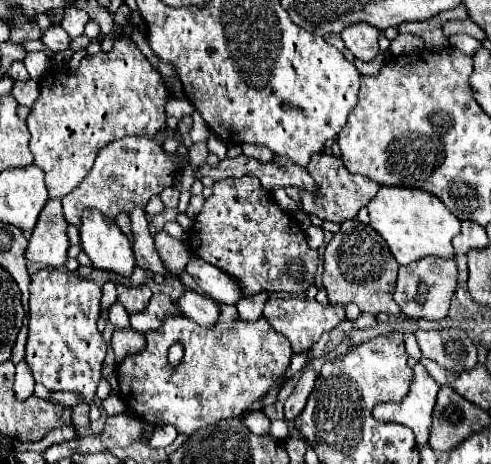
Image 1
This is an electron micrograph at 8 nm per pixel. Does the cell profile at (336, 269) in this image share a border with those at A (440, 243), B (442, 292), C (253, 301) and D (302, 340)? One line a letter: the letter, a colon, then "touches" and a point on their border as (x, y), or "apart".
A: touches (385, 242)
B: touches (394, 290)
C: apart
D: touches (337, 304)

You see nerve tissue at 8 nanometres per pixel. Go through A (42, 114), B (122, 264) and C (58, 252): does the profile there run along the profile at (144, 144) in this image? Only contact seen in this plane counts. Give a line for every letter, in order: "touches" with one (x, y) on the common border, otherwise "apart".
A: touches (97, 155)
B: touches (97, 210)
C: touches (62, 212)

